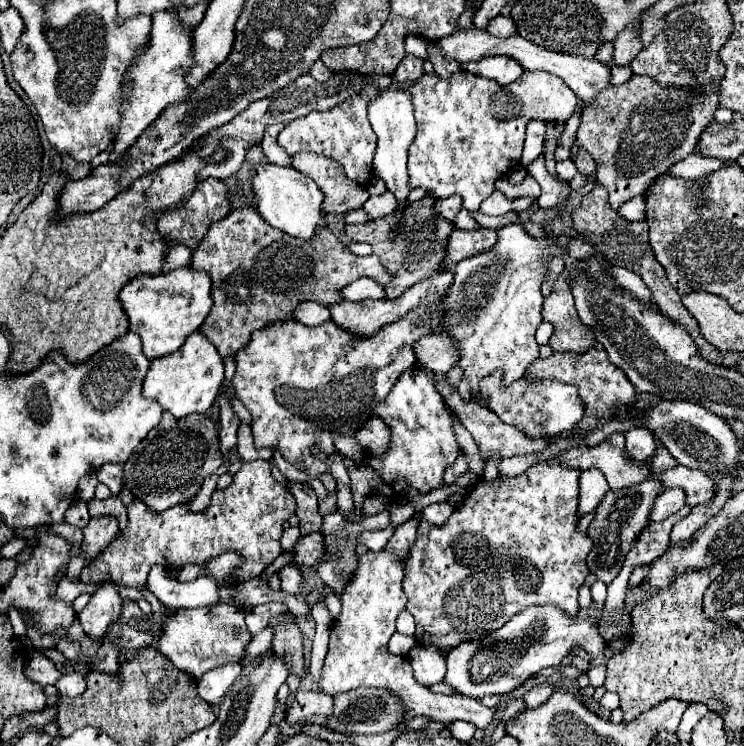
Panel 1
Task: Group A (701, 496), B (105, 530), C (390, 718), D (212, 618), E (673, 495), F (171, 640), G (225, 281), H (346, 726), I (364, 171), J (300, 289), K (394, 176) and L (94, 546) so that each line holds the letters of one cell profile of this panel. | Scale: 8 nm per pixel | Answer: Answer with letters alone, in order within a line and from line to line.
A
B L
C H
D F
E
G J
I
K

